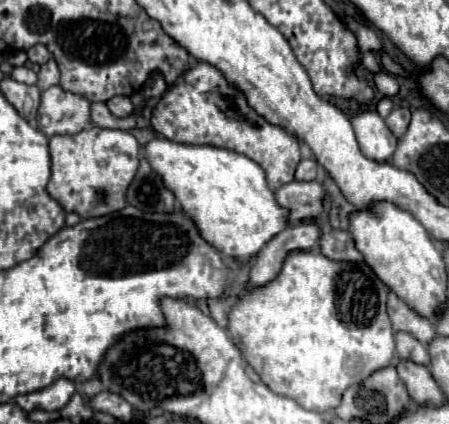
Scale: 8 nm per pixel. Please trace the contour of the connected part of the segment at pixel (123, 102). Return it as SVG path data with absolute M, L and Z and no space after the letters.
M111 97L105 105L109 107L109 111L111 111L115 117L127 117L127 115L131 113L131 109L133 109L129 97Z

